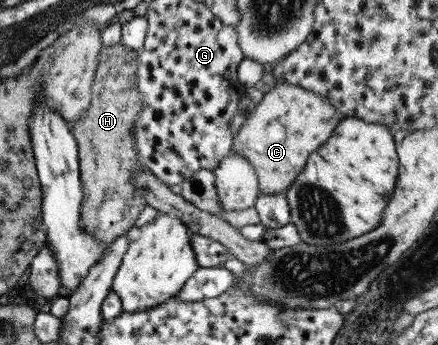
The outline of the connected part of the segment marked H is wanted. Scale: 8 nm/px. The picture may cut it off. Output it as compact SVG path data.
M120 43L103 46L99 52L92 80L91 102L82 117L79 117L75 122L67 122L77 145L79 180L82 185L79 227L96 241L110 243L115 237L128 231L134 225L139 211L145 205L144 198L134 190L131 181L132 172L148 170L145 165L139 162L131 136L131 127L141 108L141 102L137 99L137 90L135 89L136 61L137 52Z

